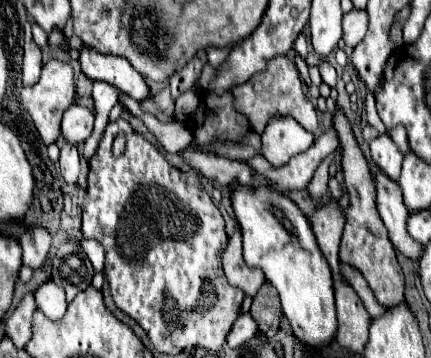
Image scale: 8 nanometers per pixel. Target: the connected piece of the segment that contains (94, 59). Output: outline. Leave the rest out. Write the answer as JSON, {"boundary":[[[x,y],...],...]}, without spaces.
{"boundary":[[[82,48],[80,66],[90,80],[108,82],[134,100],[144,100],[148,96],[146,80],[132,68],[132,64],[128,64],[128,60],[120,56],[102,56],[90,48]]]}

